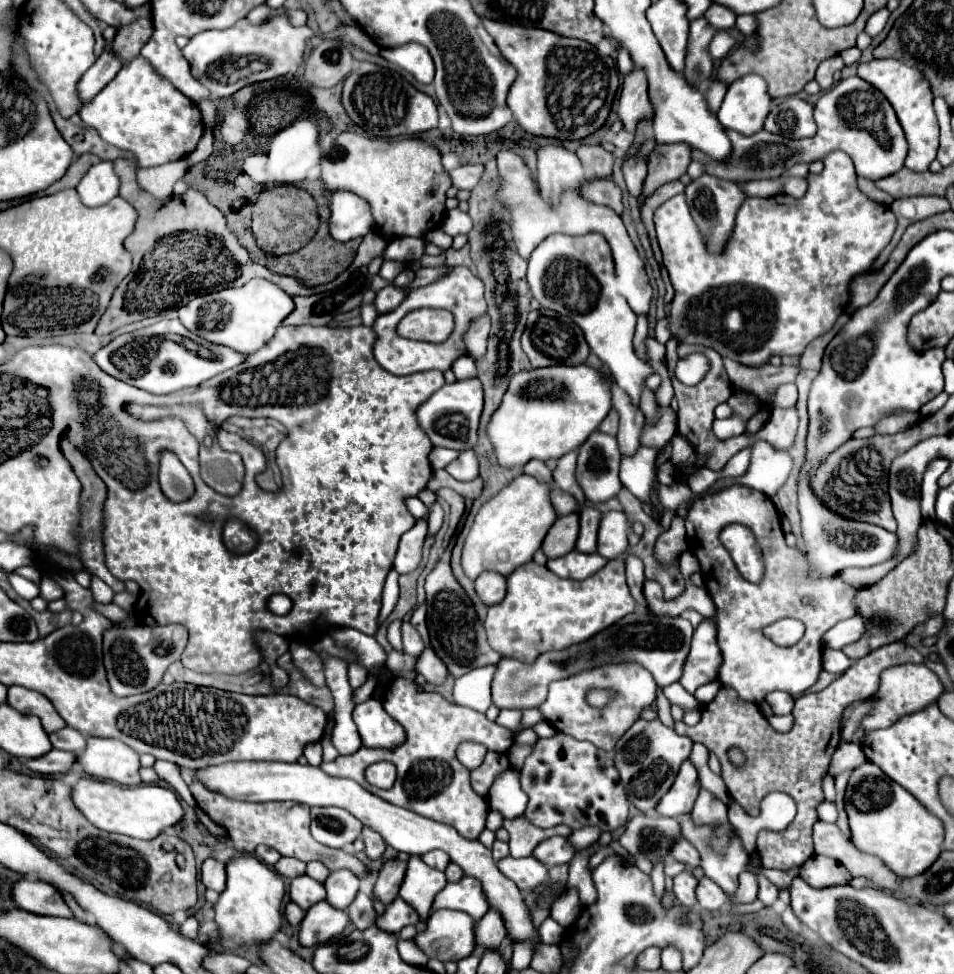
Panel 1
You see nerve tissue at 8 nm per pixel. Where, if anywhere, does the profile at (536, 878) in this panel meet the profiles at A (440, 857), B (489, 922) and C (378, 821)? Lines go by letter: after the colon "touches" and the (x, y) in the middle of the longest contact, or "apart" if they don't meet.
A: apart
B: apart
C: touches (509, 878)

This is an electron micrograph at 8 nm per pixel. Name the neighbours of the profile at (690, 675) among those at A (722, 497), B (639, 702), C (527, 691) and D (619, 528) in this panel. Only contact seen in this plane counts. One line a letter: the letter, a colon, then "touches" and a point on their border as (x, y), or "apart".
A: touches (719, 648)
B: apart
C: touches (687, 654)
D: apart

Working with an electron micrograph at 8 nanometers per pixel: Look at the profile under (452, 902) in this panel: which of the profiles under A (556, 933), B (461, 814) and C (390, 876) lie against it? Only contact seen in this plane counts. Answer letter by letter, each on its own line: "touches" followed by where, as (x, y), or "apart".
A: apart
B: apart
C: apart

